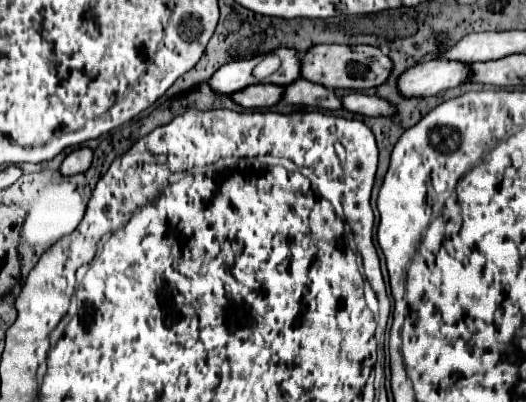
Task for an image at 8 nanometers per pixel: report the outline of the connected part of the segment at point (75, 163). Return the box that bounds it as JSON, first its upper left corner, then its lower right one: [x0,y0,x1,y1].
[60,147,94,177]

